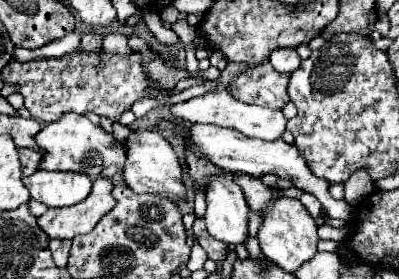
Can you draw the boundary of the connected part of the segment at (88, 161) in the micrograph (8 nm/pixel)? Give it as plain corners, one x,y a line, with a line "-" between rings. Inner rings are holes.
62,114
62,118
46,124
38,132
38,146
46,150
40,168
82,172
88,174
92,180
98,178
100,172
108,166
116,166
122,172
122,166
126,166
126,142
128,138
118,140
114,132
106,132
102,126
94,126
82,114

